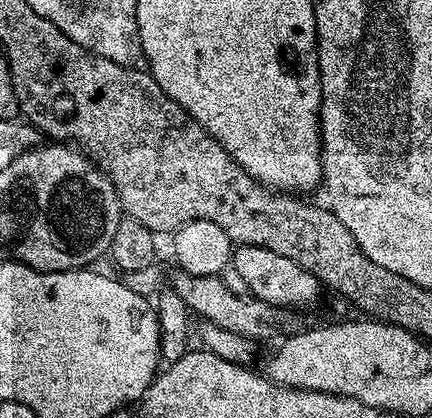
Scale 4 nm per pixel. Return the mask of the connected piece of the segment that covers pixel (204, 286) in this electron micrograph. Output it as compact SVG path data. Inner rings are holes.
M177 270L175 274L170 283L171 290L176 291L178 297L182 297L184 306L189 312L197 311L204 323L213 323L230 333L238 333L242 337L257 341L272 339L275 335L287 337L301 330L302 323L296 316L299 314L291 307L275 307L248 293L239 295L223 283L223 278L214 275L190 276L181 270Z

